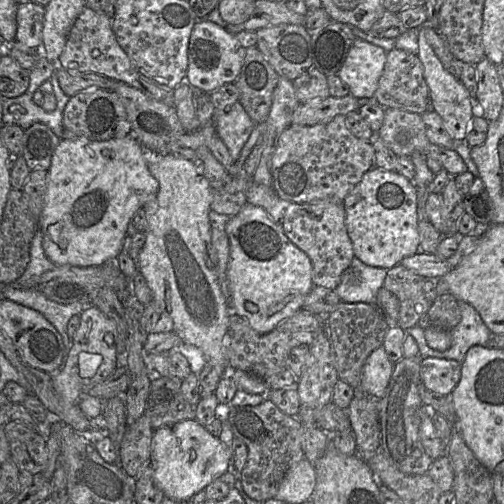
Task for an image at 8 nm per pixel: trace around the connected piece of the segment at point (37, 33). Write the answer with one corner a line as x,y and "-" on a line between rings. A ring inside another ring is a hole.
34,2
21,3
17,7
16,43
30,48
40,48
45,7

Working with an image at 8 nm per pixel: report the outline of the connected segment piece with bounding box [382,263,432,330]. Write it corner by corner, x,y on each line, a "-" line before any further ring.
400,263
387,271
382,287
398,298
400,307
396,325
404,330
417,325
420,317
430,308
432,302
424,293
426,280

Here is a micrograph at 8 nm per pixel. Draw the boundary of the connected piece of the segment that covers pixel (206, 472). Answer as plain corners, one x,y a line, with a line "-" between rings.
183,420
154,431
150,464
155,483
164,496
175,501
187,501
230,470
230,454
202,424
196,420

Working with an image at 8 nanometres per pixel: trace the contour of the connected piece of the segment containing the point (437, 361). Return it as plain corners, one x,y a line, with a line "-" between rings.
425,357
420,362
422,384
430,391
451,395
461,379
462,364
453,359

